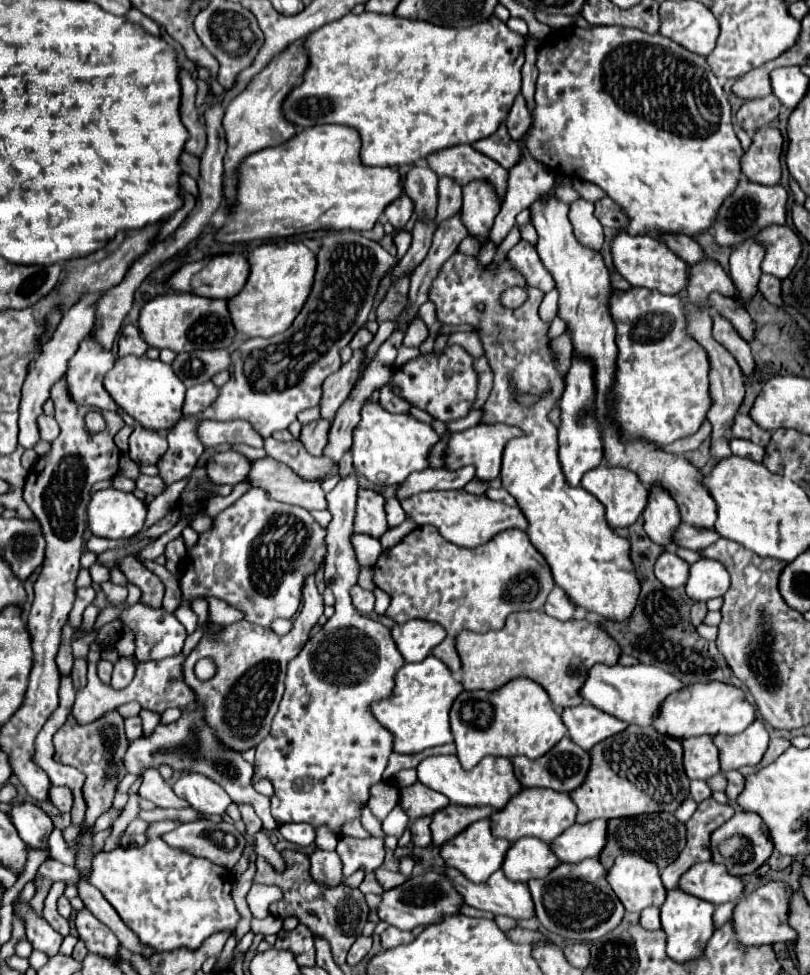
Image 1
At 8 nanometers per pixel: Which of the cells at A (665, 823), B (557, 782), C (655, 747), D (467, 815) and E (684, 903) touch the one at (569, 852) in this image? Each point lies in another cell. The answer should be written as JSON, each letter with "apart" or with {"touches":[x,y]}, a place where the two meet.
{"A":{"touches":[606,838]},"B":"apart","C":{"touches":[591,820]},"D":"apart","E":"apart"}

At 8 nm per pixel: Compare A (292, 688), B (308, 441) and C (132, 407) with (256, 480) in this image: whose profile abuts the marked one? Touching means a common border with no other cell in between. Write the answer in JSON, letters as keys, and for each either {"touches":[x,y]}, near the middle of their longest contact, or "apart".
{"A":{"touches":[326,501]},"B":"apart","C":"apart"}

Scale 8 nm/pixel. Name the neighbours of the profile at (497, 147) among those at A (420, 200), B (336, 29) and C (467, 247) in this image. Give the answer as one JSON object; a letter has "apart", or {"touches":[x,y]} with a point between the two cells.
{"A":"apart","B":{"touches":[489,135]},"C":"apart"}

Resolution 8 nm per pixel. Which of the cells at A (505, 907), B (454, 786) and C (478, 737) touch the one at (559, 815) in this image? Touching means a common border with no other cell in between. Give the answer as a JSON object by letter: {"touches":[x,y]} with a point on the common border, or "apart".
{"A":"apart","B":{"touches":[509,800]},"C":"apart"}

